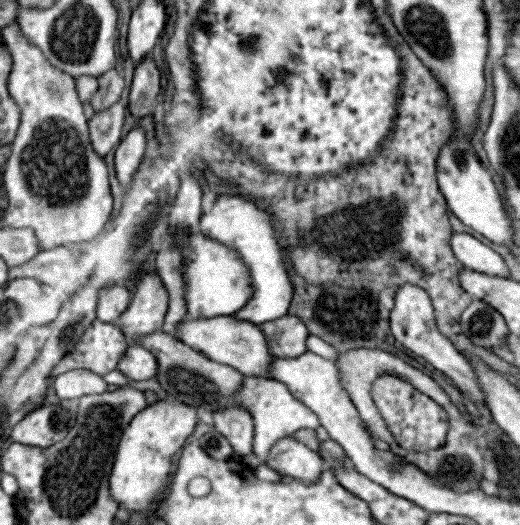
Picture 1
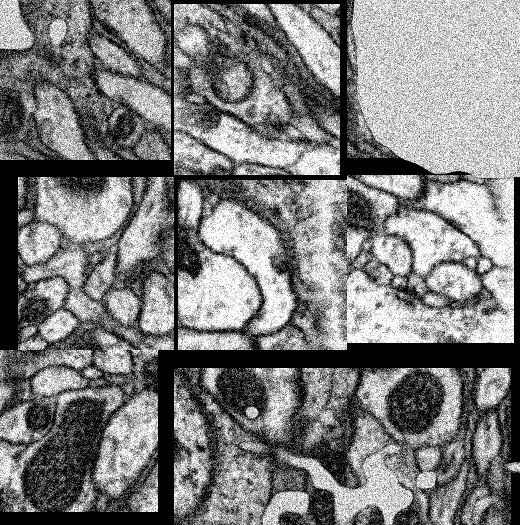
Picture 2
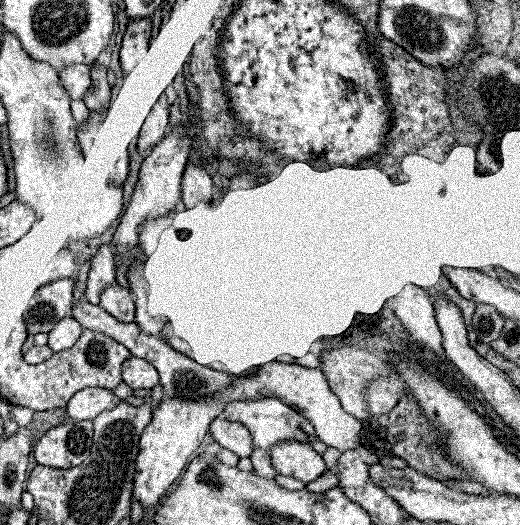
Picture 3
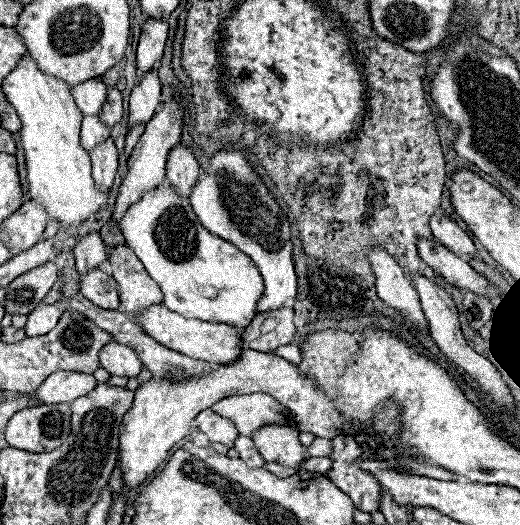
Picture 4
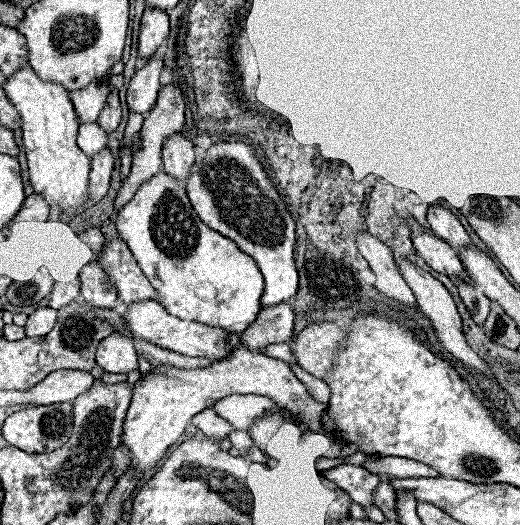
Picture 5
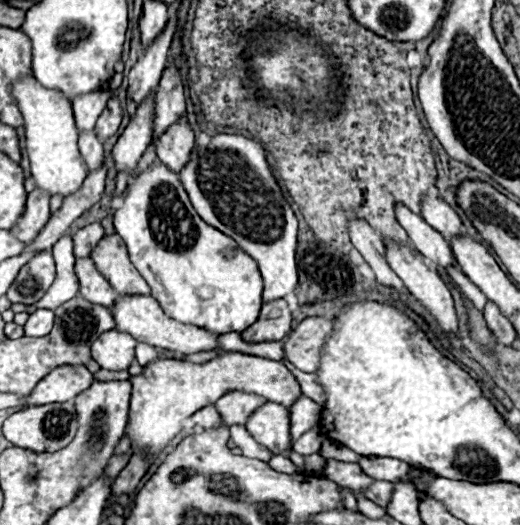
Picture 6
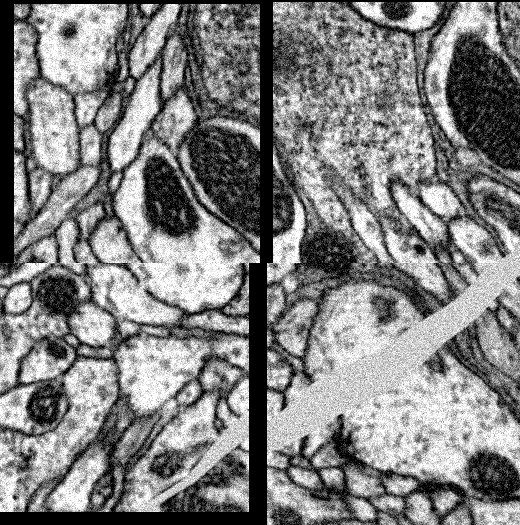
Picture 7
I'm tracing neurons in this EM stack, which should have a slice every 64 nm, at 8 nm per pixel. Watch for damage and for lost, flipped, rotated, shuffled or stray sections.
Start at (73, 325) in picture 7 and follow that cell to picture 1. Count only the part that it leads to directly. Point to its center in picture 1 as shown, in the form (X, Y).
(137, 363)

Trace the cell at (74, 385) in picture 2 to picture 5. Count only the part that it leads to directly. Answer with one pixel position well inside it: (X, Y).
(61, 387)

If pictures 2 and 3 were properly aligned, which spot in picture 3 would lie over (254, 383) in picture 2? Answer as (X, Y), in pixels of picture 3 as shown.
(438, 27)

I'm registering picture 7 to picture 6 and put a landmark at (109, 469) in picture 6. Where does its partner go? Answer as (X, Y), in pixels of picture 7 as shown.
(95, 453)

